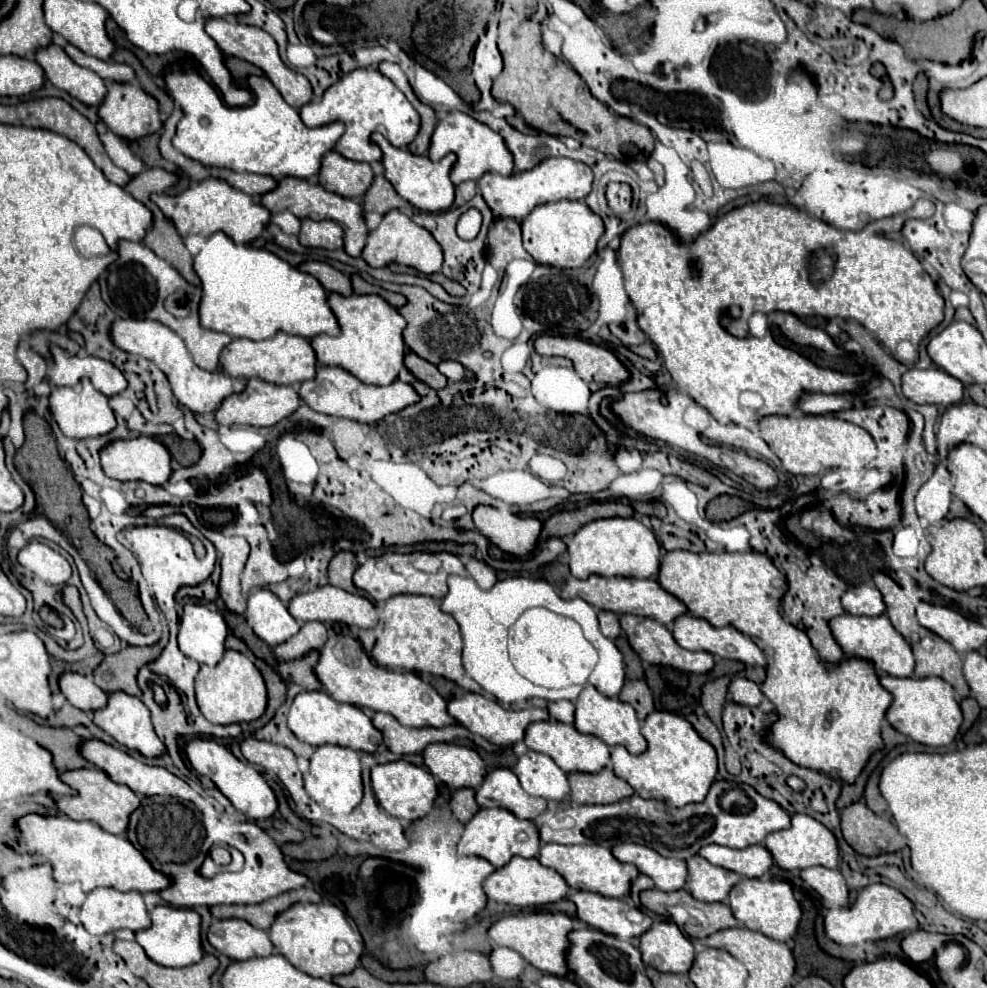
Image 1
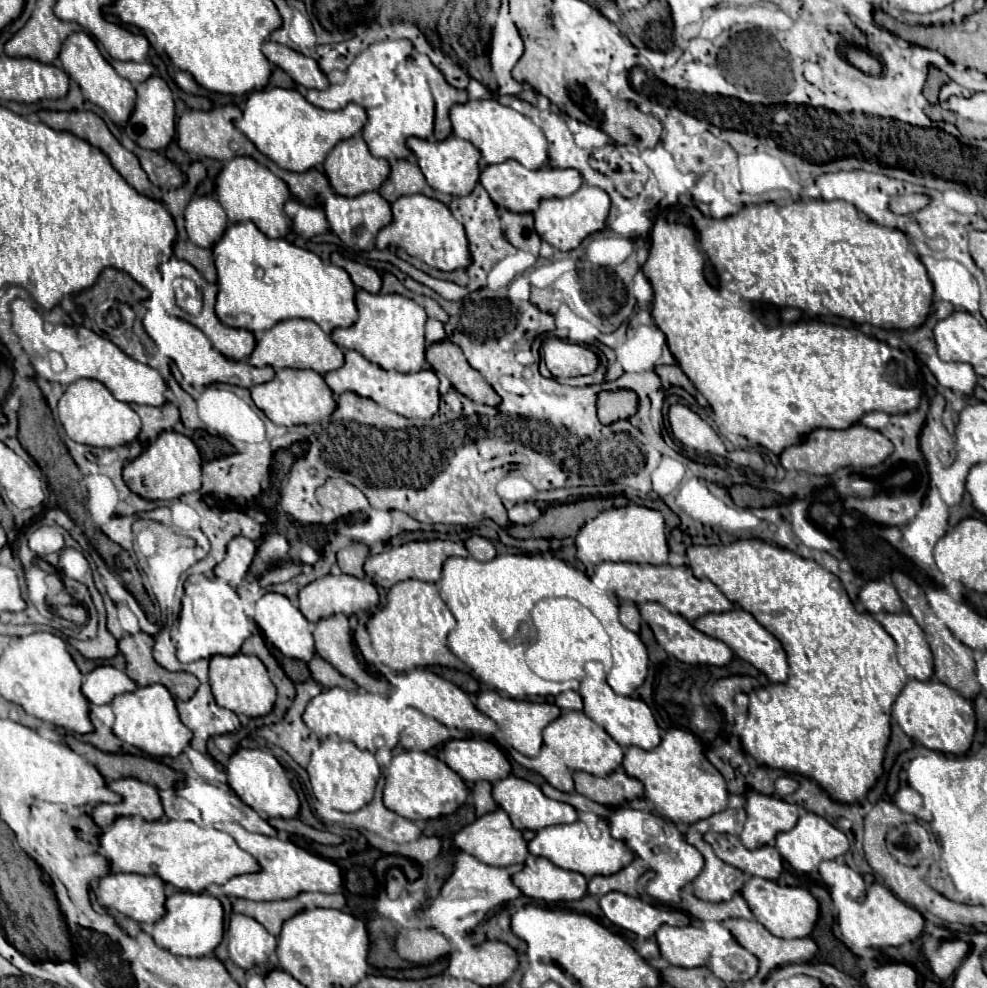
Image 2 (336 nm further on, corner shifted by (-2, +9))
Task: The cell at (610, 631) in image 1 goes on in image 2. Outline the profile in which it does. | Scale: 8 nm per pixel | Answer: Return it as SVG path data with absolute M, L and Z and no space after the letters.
M623 601L623 603L619 605L619 617L621 617L621 623L623 623L629 631L639 633L639 627L641 627L641 615L639 615L639 609L637 609L635 603Z

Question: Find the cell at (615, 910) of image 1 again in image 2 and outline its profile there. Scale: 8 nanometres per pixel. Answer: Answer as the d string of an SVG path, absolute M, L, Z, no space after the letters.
M609 893L601 899L601 909L611 925L633 931L641 939L653 939L661 925L689 925L683 911L659 909L643 899L627 897L623 893Z

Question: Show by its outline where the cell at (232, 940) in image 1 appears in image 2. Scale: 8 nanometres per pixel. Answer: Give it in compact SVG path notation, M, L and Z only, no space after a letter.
M233 915L227 929L229 957L241 969L253 969L275 951L277 939L247 915Z

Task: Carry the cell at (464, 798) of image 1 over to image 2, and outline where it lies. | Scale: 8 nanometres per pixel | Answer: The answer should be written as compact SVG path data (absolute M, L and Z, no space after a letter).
M477 781L475 783L473 803L475 803L475 811L479 817L497 809L497 803L491 797L491 783L489 781Z

